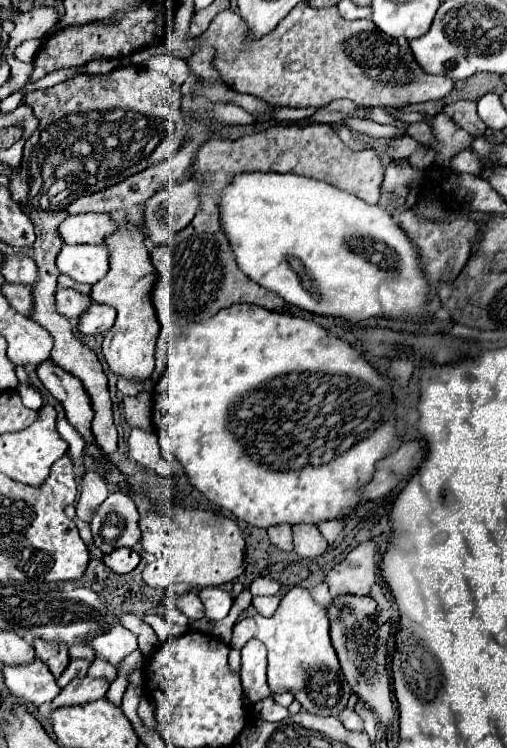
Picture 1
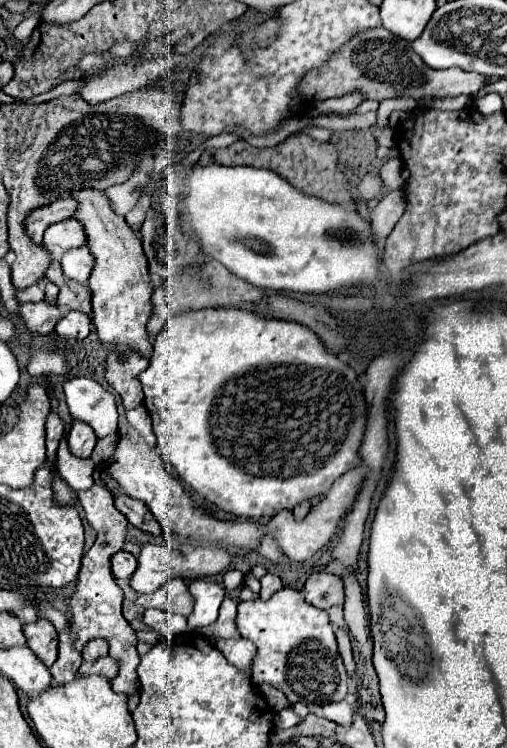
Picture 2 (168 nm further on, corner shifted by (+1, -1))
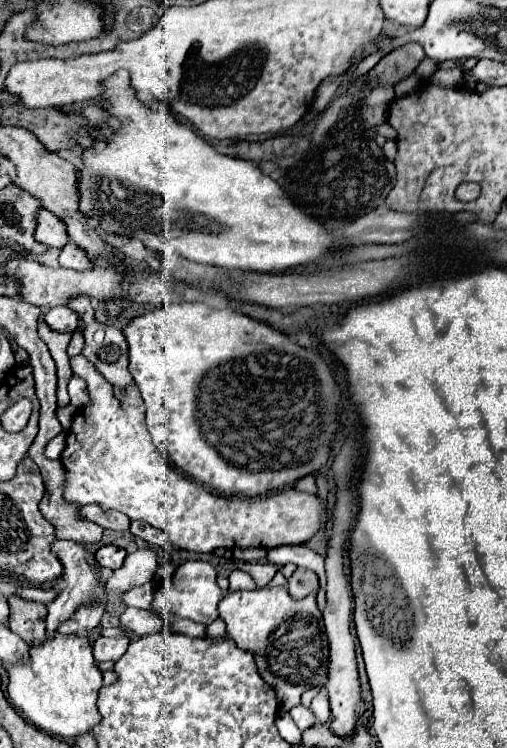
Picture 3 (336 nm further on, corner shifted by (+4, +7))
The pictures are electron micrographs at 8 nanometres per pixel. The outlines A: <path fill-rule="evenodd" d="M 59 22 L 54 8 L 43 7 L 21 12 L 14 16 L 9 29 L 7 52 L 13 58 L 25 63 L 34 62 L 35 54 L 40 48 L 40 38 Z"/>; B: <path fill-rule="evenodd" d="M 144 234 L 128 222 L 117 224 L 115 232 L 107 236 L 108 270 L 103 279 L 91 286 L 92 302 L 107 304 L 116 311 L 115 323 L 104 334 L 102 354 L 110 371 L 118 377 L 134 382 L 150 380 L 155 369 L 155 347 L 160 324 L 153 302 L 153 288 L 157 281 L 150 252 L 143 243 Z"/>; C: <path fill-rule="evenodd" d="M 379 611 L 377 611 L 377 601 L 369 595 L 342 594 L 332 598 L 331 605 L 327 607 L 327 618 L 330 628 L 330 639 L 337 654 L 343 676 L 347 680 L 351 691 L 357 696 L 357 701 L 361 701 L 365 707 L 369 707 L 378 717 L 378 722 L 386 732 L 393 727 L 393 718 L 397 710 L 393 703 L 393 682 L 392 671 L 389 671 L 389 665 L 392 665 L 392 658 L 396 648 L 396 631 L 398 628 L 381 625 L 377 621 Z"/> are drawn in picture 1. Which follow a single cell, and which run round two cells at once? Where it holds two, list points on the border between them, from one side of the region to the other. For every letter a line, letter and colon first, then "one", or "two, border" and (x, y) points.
A: two, border (38, 41), (36, 39), (24, 40), (10, 52)
B: one
C: one

